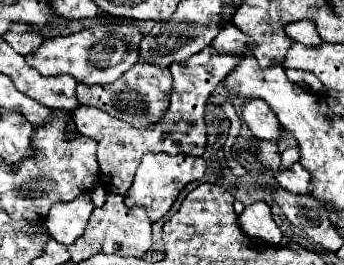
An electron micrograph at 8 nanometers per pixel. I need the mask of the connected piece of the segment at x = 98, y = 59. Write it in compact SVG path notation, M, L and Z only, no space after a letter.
M133 22L123 24L95 24L77 34L47 38L43 46L27 56L27 64L37 68L43 76L71 74L83 84L109 84L115 82L123 72L127 72L139 58L143 32Z

